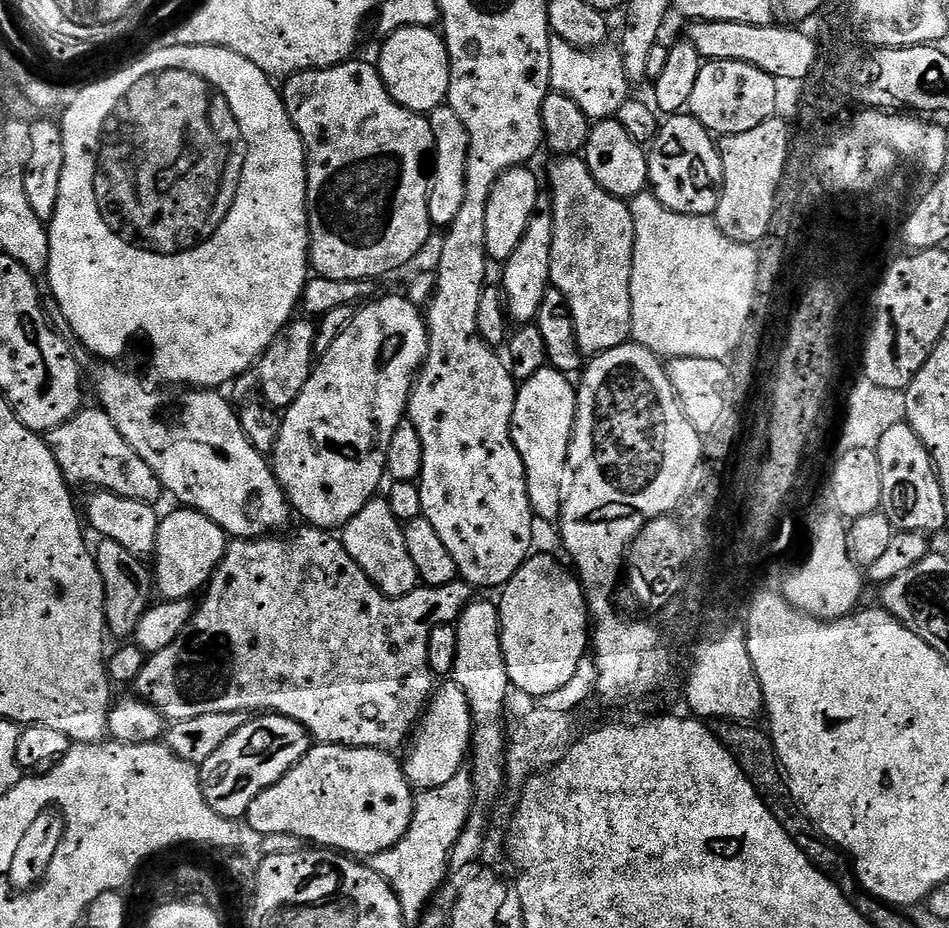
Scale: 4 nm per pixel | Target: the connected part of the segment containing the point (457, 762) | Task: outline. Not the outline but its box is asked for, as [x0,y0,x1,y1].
[403,682,474,790]

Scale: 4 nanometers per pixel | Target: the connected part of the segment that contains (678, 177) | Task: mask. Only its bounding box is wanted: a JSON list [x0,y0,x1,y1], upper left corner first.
[647,114,724,216]

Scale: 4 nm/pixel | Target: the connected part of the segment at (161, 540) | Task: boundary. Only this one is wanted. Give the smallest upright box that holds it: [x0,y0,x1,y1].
[154,506,230,600]

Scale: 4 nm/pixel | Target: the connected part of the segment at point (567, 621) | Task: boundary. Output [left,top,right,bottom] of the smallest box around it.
[499,555,590,698]

